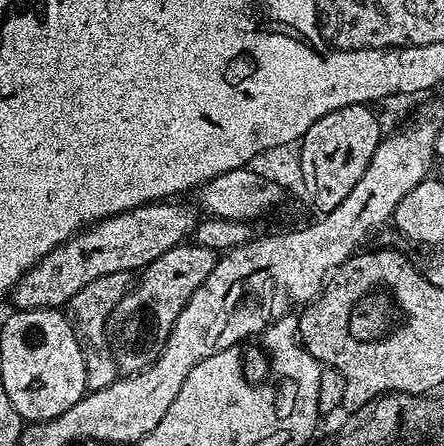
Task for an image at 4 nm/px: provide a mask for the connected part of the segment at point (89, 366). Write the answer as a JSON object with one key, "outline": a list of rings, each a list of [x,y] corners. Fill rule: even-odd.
{"outline":[[[129,271],[101,275],[96,277],[96,281],[88,281],[88,285],[84,285],[84,289],[80,289],[80,293],[73,295],[64,308],[78,338],[80,353],[84,353],[86,385],[90,391],[104,389],[120,378],[120,372],[110,348],[108,328],[110,314],[116,309],[118,302],[126,296],[126,292],[130,290],[131,286],[132,275]]]}

